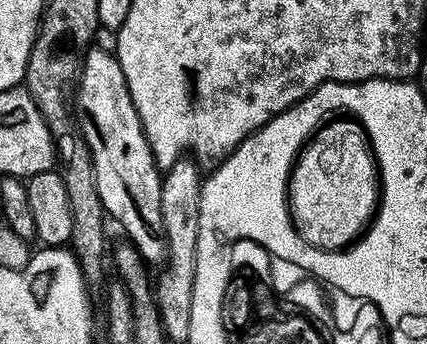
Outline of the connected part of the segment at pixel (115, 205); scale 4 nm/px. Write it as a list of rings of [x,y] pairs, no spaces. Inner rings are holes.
[[[90,47],[83,57],[79,79],[75,84],[75,108],[79,113],[80,133],[85,136],[86,146],[91,150],[91,158],[95,166],[95,186],[105,207],[108,219],[117,220],[117,224],[126,232],[128,243],[132,244],[145,261],[146,265],[164,265],[169,248],[165,244],[163,232],[163,206],[161,205],[162,169],[157,167],[151,146],[145,137],[143,126],[139,122],[139,114],[135,110],[135,102],[131,102],[131,94],[127,90],[127,78],[123,74],[123,66],[119,66],[116,55],[105,48]]]

